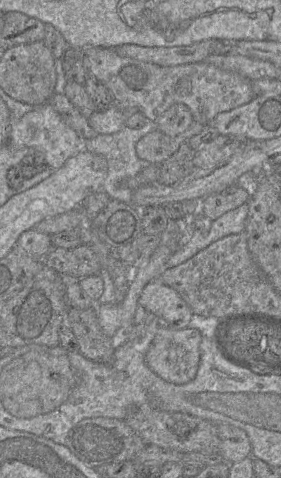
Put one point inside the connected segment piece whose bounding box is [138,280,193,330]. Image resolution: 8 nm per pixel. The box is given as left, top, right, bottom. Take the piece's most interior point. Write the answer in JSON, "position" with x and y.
{"position":[156,298]}

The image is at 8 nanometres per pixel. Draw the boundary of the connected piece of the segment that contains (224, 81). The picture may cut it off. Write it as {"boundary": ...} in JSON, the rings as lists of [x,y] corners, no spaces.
{"boundary":[[[83,48],[82,53],[89,75],[109,89],[122,114],[125,108],[136,108],[150,122],[155,122],[172,105],[183,104],[189,108],[194,123],[211,125],[219,113],[247,104],[255,96],[251,80],[208,62],[160,66],[121,57],[112,48]]]}

